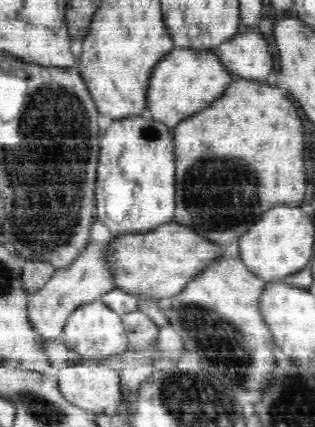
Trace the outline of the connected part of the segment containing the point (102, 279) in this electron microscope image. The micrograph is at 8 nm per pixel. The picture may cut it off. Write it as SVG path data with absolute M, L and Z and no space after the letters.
M87 244L84 249L81 250L79 256L65 268L57 269L53 276L43 285L41 290L38 290L35 294L28 297L28 315L29 323L36 328L38 333L44 336L45 341L50 341L59 338L63 328L74 310L77 310L79 306L87 304L102 298L102 296L115 288L115 279L113 279L113 273L111 273L111 265L105 261L105 254L107 254L107 244Z

